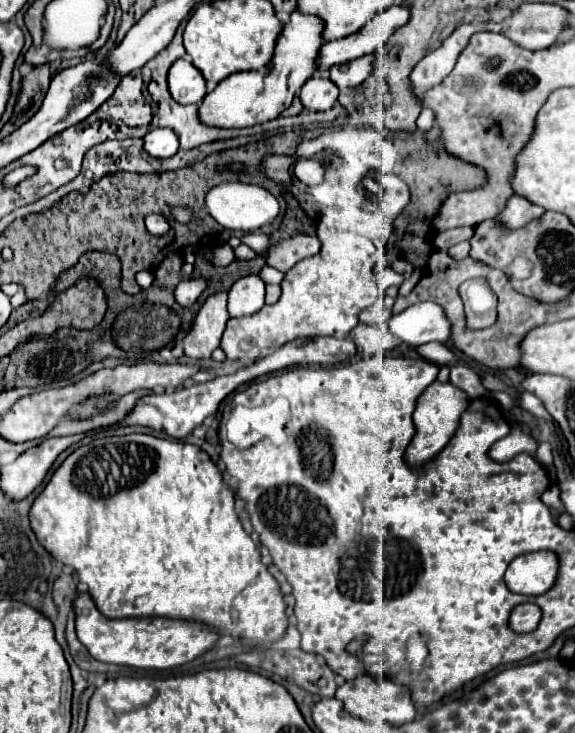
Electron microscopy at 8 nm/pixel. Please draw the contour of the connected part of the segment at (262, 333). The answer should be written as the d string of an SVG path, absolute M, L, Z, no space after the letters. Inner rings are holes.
M334 237L324 241L318 255L296 263L282 281L282 295L278 303L264 305L258 313L238 319L228 319L226 331L220 341L220 349L228 359L250 359L256 361L264 349L276 349L298 337L346 337L358 325L358 313L370 307L378 299L374 281L376 249L364 237ZM358 279L366 283L366 303L358 303Z

